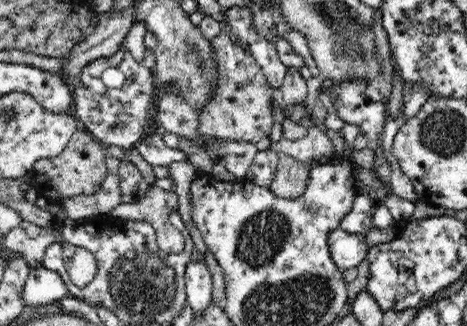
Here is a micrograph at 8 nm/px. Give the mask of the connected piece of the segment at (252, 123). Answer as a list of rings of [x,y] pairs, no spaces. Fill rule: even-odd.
[[[222,32],[211,39],[211,45],[213,45],[213,57],[217,61],[221,78],[217,88],[213,90],[215,91],[213,98],[205,106],[201,106],[201,112],[197,114],[199,135],[203,139],[257,143],[273,132],[273,105],[277,103],[281,113],[288,116],[287,109],[302,104],[306,100],[308,86],[299,69],[288,68],[283,86],[273,89],[268,86],[266,75],[257,64],[256,58],[249,54],[244,46],[233,41],[229,34]]]

